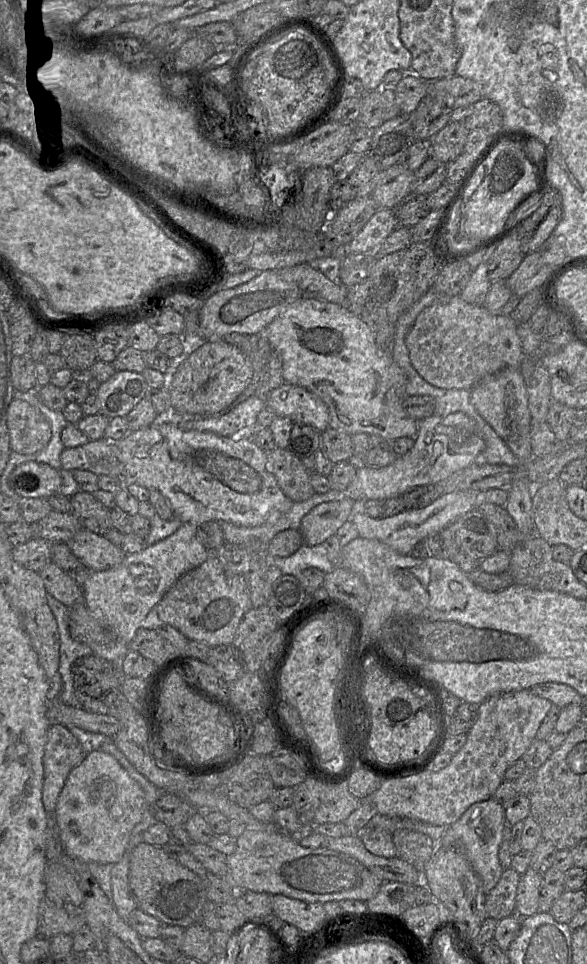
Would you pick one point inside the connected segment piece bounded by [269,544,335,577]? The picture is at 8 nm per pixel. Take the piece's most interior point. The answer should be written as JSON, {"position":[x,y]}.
{"position":[306,556]}

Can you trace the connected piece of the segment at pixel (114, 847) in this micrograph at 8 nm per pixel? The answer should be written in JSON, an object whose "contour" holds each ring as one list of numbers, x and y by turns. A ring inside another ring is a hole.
{"contour":[[92,751,69,773,59,794,52,820,64,853,80,863,118,863,126,850,133,828,144,813,144,791,121,764,109,753]]}

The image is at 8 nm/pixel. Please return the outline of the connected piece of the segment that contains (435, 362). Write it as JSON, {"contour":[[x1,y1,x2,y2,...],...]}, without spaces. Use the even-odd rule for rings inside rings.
{"contour":[[459,295,425,308,405,336,413,367,431,385,443,389,471,389,483,377,503,369,519,369,523,350,517,323,509,315,494,315,483,305,464,301]]}

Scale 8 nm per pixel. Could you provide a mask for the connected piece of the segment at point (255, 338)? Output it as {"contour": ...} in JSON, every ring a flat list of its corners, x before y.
{"contour":[[234,332,219,340,236,346,245,355,252,365,253,376,242,393,228,407,201,417,221,417,253,395,266,403,270,393,285,383,281,357,264,333]]}

